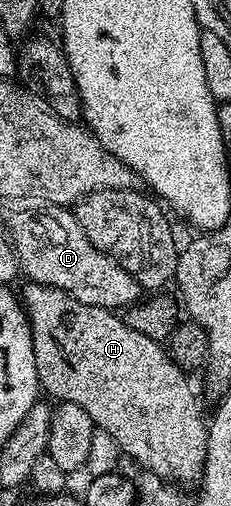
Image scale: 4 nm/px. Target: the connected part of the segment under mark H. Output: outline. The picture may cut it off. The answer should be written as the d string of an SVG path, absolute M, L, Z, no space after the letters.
M24 283L23 292L21 291L21 303L25 311L27 311L27 321L31 324L31 337L33 338L33 354L37 362L37 374L39 375L39 386L44 393L47 392L51 396L56 396L56 401L66 402L68 404L76 404L81 406L81 410L85 410L85 414L89 414L89 418L95 423L96 429L100 432L107 432L115 439L115 445L118 446L120 453L124 457L127 456L131 460L136 460L143 468L148 468L155 476L160 476L160 481L174 482L179 486L187 486L183 484L191 484L202 481L203 467L207 461L207 426L208 421L203 420L203 412L199 409L199 400L195 397L195 392L191 389L191 384L187 381L188 373L182 368L178 368L171 361L171 353L160 341L140 334L138 330L133 330L133 326L129 326L124 322L122 315L116 314L110 308L102 308L101 306L89 306L85 302L77 302L77 298L73 298L73 294L69 294L60 288L53 286L45 286L44 284Z

